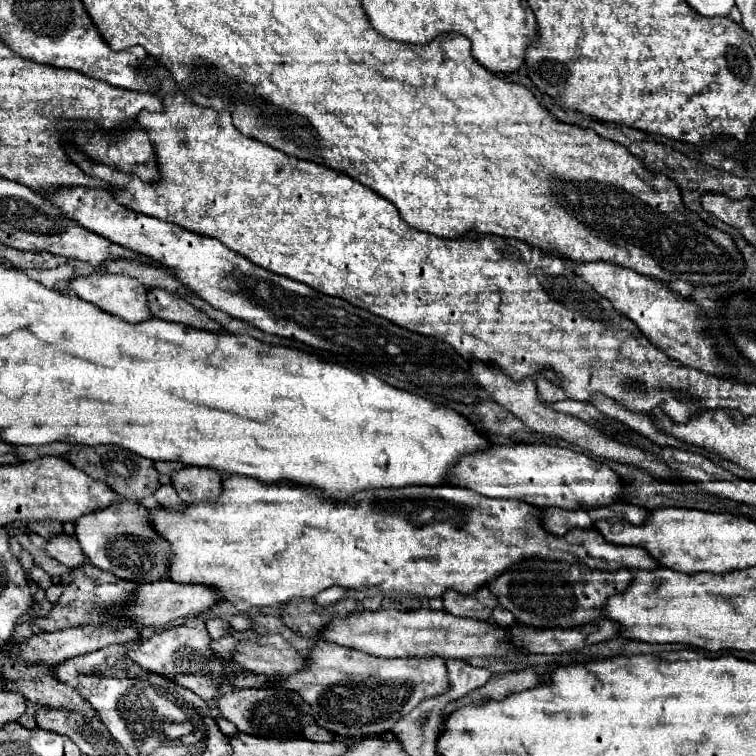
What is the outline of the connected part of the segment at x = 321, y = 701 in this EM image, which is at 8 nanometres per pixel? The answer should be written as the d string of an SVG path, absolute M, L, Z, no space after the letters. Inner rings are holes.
M319 641L313 645L309 657L309 667L287 679L273 679L263 675L231 675L237 687L245 685L279 685L281 689L295 689L311 705L317 725L331 729L339 737L369 737L375 733L387 733L391 727L411 713L427 697L443 695L451 689L445 659L431 657L431 661L415 661L415 657L405 659L385 659L373 657L357 649L341 647L331 641Z

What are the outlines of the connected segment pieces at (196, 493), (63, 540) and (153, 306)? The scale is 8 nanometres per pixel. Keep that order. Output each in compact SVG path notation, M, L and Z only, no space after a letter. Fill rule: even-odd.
M185 467L179 473L173 473L171 479L177 491L185 489L185 499L191 503L201 499L217 499L223 493L223 479L213 469Z
M63 535L63 537L55 537L55 541L49 541L45 551L57 559L59 563L67 565L69 569L77 569L81 565L85 565L87 557L85 553L81 551L81 545L75 537L69 537L69 535Z
M151 289L149 291L149 309L153 317L181 323L187 327L203 329L203 331L221 331L221 325L209 319L203 311L195 309L191 303L183 301L181 297L165 291L165 289Z

